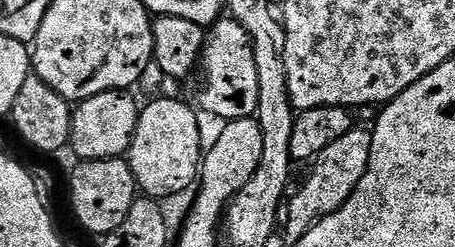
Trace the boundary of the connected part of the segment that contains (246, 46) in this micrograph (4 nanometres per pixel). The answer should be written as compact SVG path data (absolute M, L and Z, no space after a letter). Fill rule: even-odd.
M221 18L207 29L202 53L204 89L199 107L217 116L220 122L246 120L256 115L258 106L258 66L254 66L254 46L250 34L237 20Z

